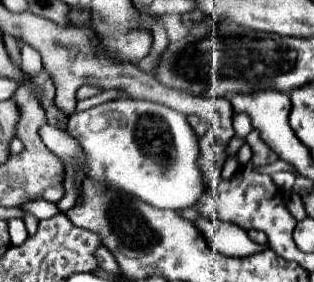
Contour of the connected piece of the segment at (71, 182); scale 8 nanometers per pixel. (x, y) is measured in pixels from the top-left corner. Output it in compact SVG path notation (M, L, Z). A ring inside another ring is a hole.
M43 125L39 135L41 135L41 141L49 147L49 151L53 155L57 155L61 159L61 163L65 165L65 183L63 183L65 195L57 203L59 211L65 211L65 209L73 207L77 201L77 173L81 171L87 175L85 151L75 137L71 137L67 131L61 131L57 127Z

